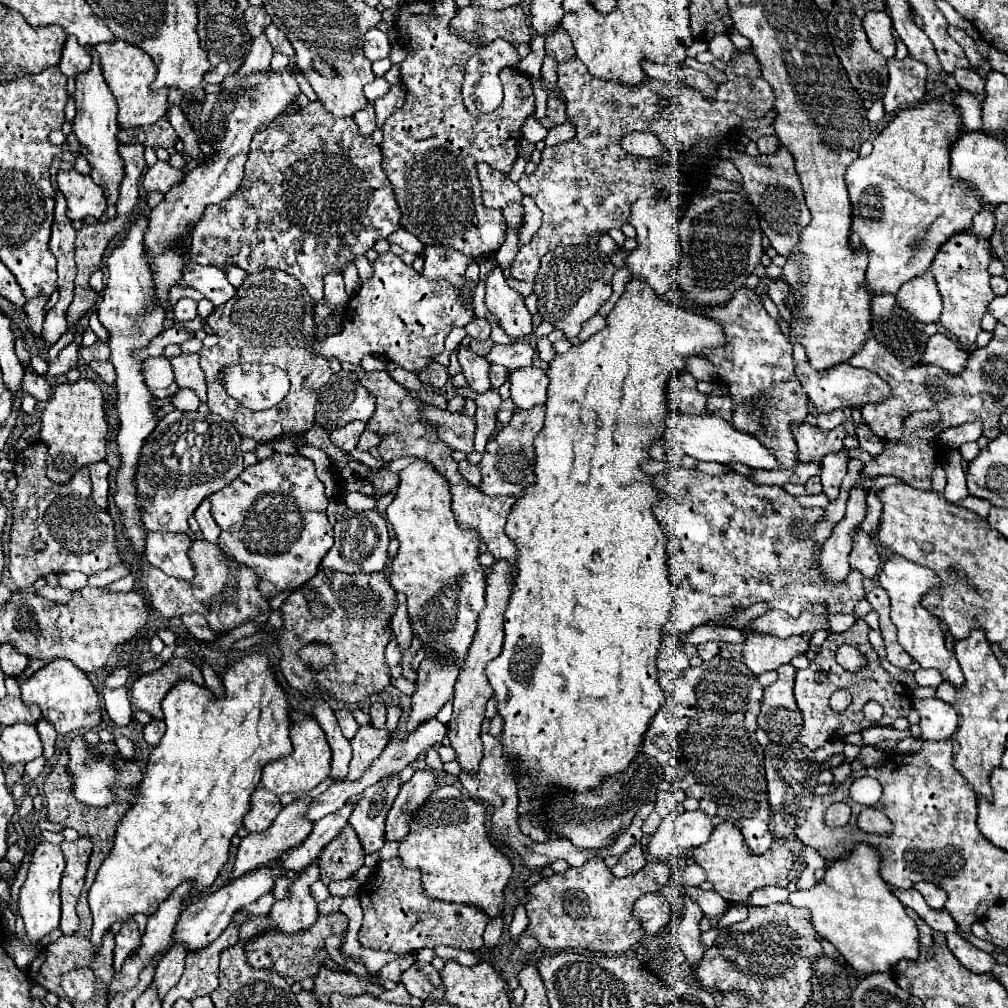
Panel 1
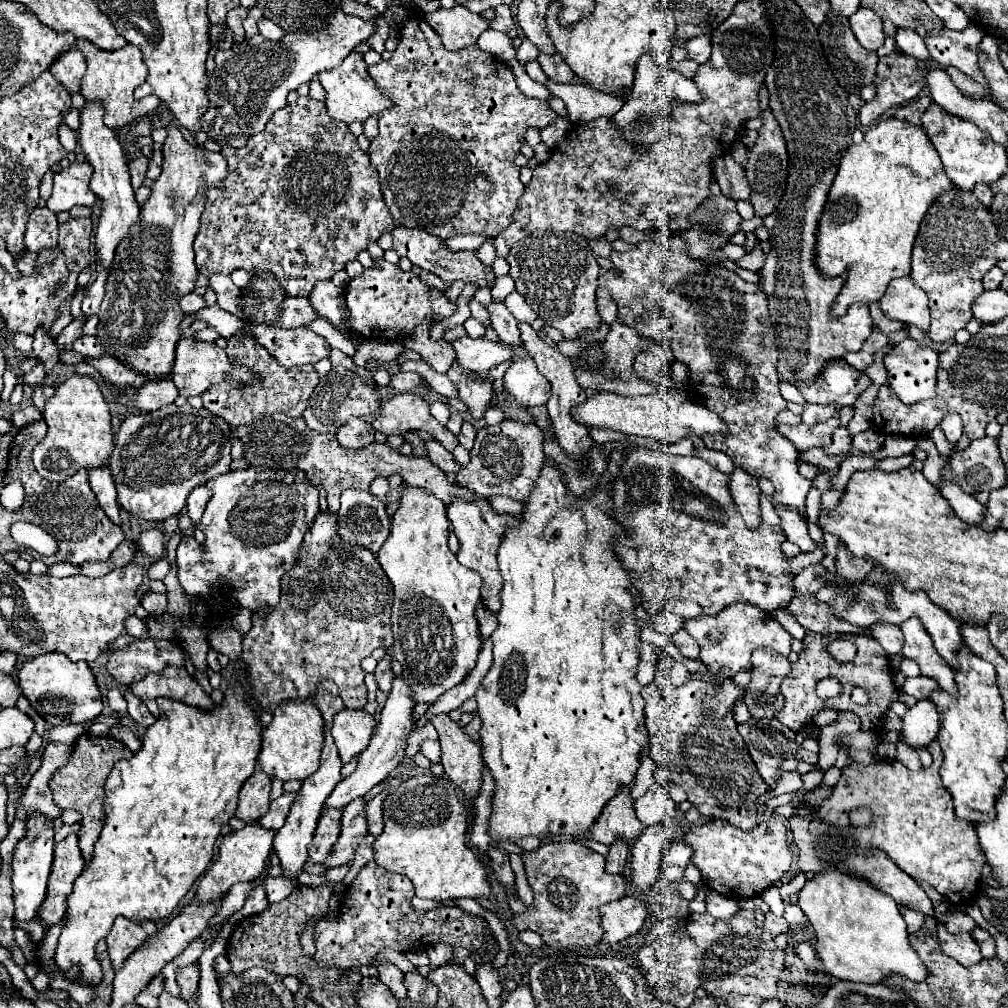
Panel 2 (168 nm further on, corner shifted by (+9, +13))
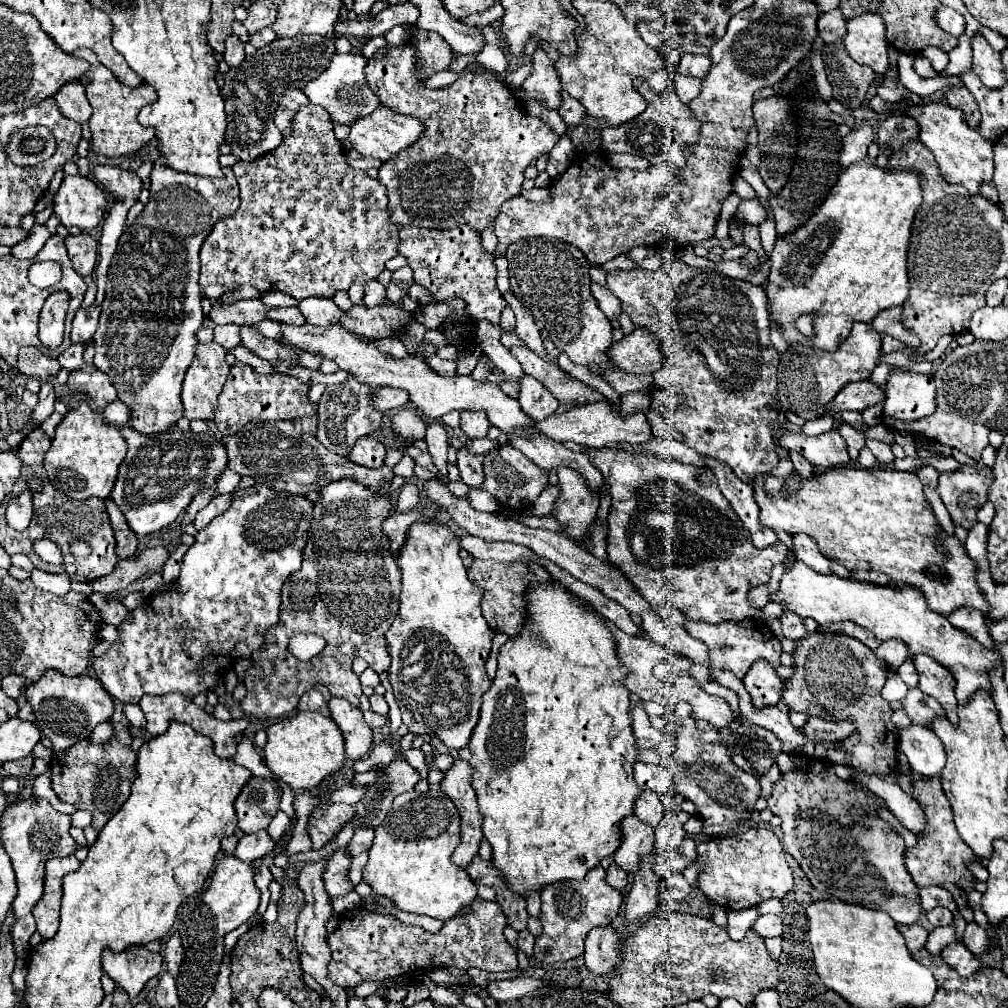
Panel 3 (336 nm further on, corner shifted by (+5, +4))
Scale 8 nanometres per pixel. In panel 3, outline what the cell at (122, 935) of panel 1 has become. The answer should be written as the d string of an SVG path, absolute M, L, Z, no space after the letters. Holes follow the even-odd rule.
M133 945L121 953L105 949L103 969L119 987L129 993L131 999L135 999L145 983L161 971L161 955L141 945Z

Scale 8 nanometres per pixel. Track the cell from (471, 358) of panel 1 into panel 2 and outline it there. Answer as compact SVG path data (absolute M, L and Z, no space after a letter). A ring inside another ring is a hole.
M453 364L449 368L447 376L449 376L449 380L453 382L453 386L459 392L457 398L467 406L473 420L481 420L485 410L489 408L493 388L489 388L489 384L473 384L473 380L465 380L461 376L461 372L463 372L463 368L457 368L457 364Z

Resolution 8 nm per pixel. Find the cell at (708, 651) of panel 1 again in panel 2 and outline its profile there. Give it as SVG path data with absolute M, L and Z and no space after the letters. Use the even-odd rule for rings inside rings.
M677 630L675 636L673 636L673 642L675 642L677 650L681 652L681 656L685 656L685 658L699 658L697 642L685 630Z

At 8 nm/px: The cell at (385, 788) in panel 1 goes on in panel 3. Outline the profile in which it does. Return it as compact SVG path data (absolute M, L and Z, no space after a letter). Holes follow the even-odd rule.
M337 849L337 853L329 857L329 861L325 863L325 873L323 873L325 891L329 893L329 897L345 895L353 891L353 883L347 877L349 867L351 867L351 857L347 849Z

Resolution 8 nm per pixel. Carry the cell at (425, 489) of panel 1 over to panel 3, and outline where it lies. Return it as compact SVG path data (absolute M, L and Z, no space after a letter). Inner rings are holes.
M417 521L409 527L409 537L399 555L395 555L401 571L401 607L399 617L385 633L391 655L391 687L403 711L403 723L411 733L433 733L443 739L451 749L461 749L469 743L471 731L479 719L481 695L489 689L491 681L485 675L485 661L491 651L493 631L481 615L481 587L469 577L459 557L459 537L439 521Z

